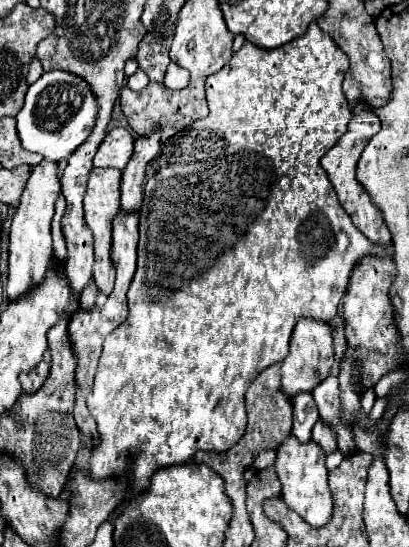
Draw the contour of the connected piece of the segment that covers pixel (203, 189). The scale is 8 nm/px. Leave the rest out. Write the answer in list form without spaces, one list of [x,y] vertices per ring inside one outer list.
[[[311,23],[303,37],[297,37],[277,49],[263,49],[245,41],[243,47],[231,57],[231,61],[215,75],[207,77],[207,101],[209,115],[205,119],[195,121],[191,127],[173,135],[163,143],[163,151],[159,155],[159,169],[145,183],[143,205],[141,205],[141,223],[139,223],[139,251],[137,251],[137,271],[133,283],[129,287],[129,317],[123,325],[119,325],[111,335],[107,335],[103,343],[103,355],[99,359],[99,369],[95,375],[93,389],[87,397],[89,411],[97,421],[99,443],[91,447],[89,455],[89,475],[99,479],[121,479],[125,477],[129,487],[125,501],[137,497],[149,489],[149,481],[153,473],[163,465],[173,465],[181,461],[191,461],[197,451],[227,451],[233,447],[245,433],[247,427],[247,411],[245,411],[245,393],[253,379],[267,367],[281,363],[287,357],[289,337],[293,327],[301,317],[311,317],[317,321],[331,321],[337,315],[339,303],[345,295],[345,285],[349,283],[349,275],[357,259],[363,255],[391,257],[393,245],[377,245],[369,243],[361,231],[353,227],[347,211],[341,207],[337,193],[331,191],[333,185],[325,175],[319,159],[341,139],[347,131],[347,123],[351,119],[349,101],[341,89],[343,75],[349,69],[347,55],[333,43],[329,35],[325,35],[317,23]]]

